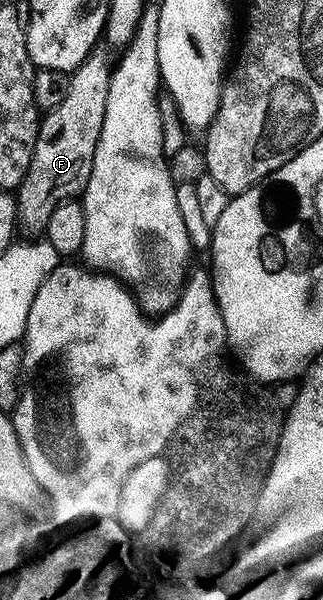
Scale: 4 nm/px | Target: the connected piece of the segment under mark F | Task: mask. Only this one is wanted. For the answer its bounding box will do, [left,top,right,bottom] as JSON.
[16,47,112,232]

